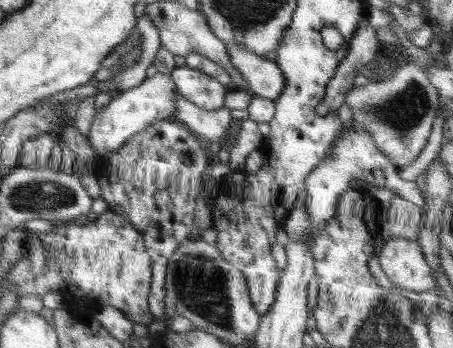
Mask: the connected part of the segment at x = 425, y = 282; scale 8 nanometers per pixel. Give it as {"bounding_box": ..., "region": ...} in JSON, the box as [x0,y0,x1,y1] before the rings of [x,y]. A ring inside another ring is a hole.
{"bounding_box":[378,237,436,294],"region":[[[396,237],[385,242],[378,256],[380,267],[392,285],[404,287],[404,289],[415,291],[418,294],[421,291],[436,288],[436,283],[430,273],[430,266],[428,266],[428,263],[424,260],[424,252],[419,246],[419,242]]]}

